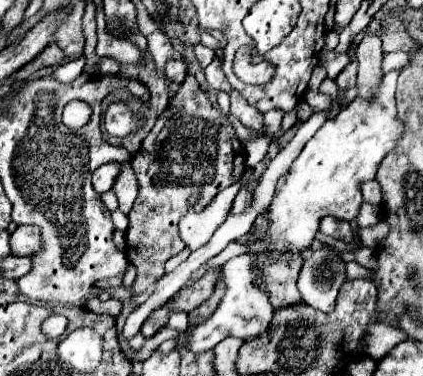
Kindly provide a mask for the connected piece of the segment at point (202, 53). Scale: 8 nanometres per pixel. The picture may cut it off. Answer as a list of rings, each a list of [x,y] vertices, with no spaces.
[[[201,44],[195,46],[195,54],[197,54],[197,60],[199,60],[199,64],[201,64],[203,68],[207,68],[207,66],[211,64],[211,60],[215,58],[215,52],[213,52],[211,48],[201,46]]]

